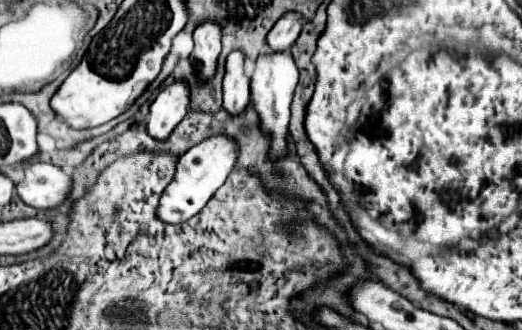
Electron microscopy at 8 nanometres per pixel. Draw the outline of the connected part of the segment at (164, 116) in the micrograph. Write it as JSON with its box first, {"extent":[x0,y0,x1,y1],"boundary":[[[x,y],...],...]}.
{"extent":[146,82,188,140],"boundary":[[[174,82],[164,88],[150,106],[150,118],[146,132],[154,140],[168,140],[170,132],[188,114],[188,86],[186,82]]]}

